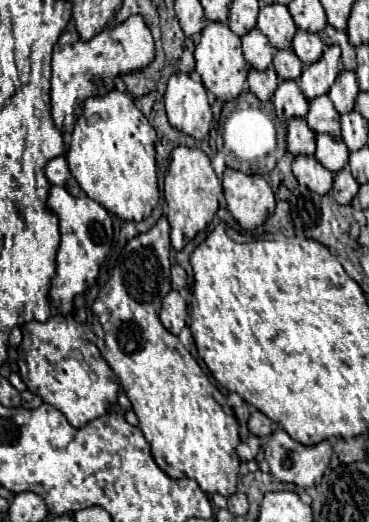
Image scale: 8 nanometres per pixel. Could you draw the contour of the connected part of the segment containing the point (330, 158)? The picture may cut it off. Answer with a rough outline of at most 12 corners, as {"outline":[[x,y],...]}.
{"outline":[[317,136],[315,158],[331,172],[347,166],[341,138]]}

